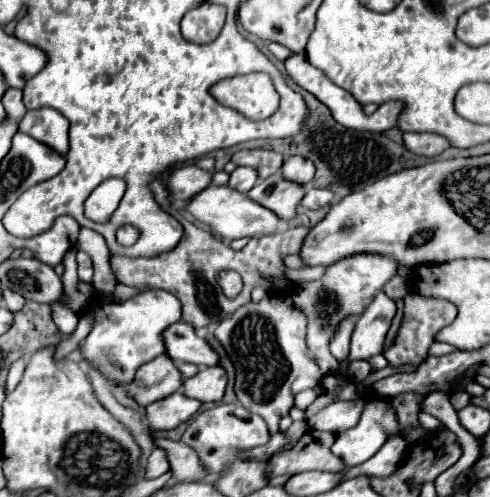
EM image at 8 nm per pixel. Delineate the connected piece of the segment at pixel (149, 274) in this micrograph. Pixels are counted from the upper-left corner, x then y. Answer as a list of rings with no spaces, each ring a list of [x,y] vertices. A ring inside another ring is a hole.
[[[190,220],[182,222],[182,228],[184,228],[184,238],[176,244],[176,248],[152,258],[142,258],[142,256],[128,258],[120,254],[110,254],[110,268],[118,284],[136,286],[136,288],[160,288],[160,290],[176,294],[176,298],[180,298],[182,302],[184,322],[190,322],[194,328],[216,324],[222,318],[236,312],[238,306],[244,306],[246,302],[250,302],[250,292],[258,284],[262,284],[268,294],[274,294],[276,292],[274,286],[266,282],[262,274],[284,278],[282,256],[298,254],[300,240],[308,232],[308,228],[288,228],[286,232],[274,232],[270,236],[252,238],[242,250],[232,250],[228,244],[224,244],[222,240],[216,240],[210,232],[194,226],[194,222]],[[220,270],[236,270],[242,276],[244,290],[232,300],[226,298],[220,286],[216,284],[216,274]]]

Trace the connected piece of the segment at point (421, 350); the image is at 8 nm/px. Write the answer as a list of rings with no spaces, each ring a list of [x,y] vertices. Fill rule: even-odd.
[[[408,294],[404,298],[404,316],[402,324],[394,336],[392,346],[384,352],[384,356],[390,360],[390,366],[400,366],[400,364],[422,364],[428,356],[428,348],[434,342],[434,334],[450,324],[456,318],[458,310],[452,302],[448,300],[434,300],[434,298],[424,298],[420,294]]]

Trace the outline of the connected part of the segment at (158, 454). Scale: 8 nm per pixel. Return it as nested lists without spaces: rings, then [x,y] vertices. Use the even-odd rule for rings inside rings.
[[[154,450],[144,466],[144,478],[152,480],[152,478],[158,478],[162,476],[164,472],[168,472],[168,460],[166,460],[166,454],[162,450]]]

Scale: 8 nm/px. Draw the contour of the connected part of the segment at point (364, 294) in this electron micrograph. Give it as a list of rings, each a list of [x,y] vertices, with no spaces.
[[[358,254],[358,256],[344,258],[344,260],[328,266],[320,280],[302,282],[302,284],[294,286],[292,300],[308,318],[308,326],[306,326],[308,354],[318,364],[322,376],[334,372],[336,360],[332,358],[328,344],[334,338],[338,324],[342,320],[346,320],[348,316],[354,316],[354,314],[360,316],[364,312],[364,300],[372,298],[394,274],[396,274],[396,262],[392,262],[388,258],[380,258],[380,256]]]

